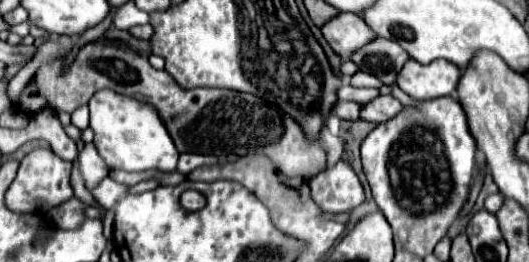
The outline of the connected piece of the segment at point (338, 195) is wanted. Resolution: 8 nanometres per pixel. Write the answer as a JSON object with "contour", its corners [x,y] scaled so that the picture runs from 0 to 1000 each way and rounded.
{"contour":[[[648,611],[588,679],[584,718],[592,771],[614,809],[664,809],[690,771],[690,733],[675,664]]]}

